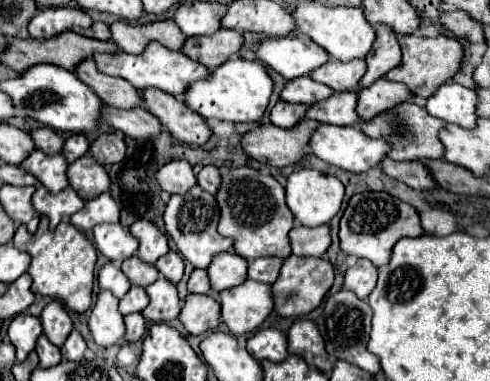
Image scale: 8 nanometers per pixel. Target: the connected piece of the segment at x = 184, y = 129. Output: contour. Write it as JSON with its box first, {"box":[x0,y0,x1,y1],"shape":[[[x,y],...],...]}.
{"box":[141,89,211,147],"shape":[[[145,89],[141,95],[145,109],[153,113],[175,139],[195,147],[209,141],[211,127],[199,113],[193,113],[193,109],[189,109],[183,99],[177,99],[159,89]]]}

